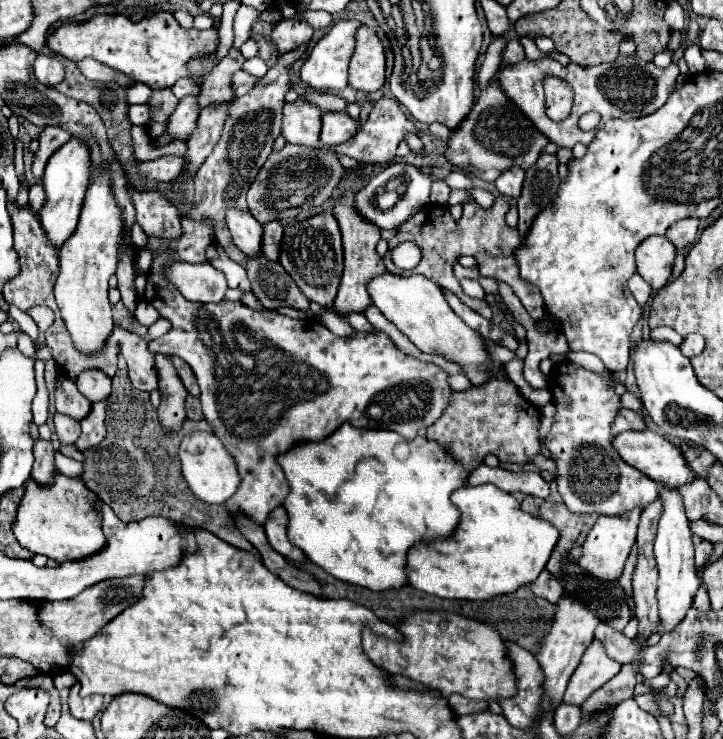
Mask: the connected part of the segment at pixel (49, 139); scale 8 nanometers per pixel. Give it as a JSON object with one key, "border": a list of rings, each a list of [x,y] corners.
{"border":[[[45,126],[43,132],[39,134],[39,150],[35,152],[35,160],[33,160],[33,174],[37,178],[43,176],[45,164],[51,158],[51,154],[63,146],[67,140],[71,138],[71,134],[59,126]]]}

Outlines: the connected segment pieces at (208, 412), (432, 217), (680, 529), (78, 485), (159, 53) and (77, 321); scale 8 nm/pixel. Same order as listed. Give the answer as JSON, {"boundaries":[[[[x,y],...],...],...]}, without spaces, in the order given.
{"boundaries":[[[[181,216],[181,224],[183,236],[179,240],[149,238],[147,244],[147,248],[155,252],[155,262],[151,266],[151,280],[145,288],[145,300],[173,324],[165,336],[151,342],[151,352],[175,354],[183,358],[197,376],[205,420],[211,424],[215,436],[219,436],[233,454],[241,474],[237,494],[225,502],[225,510],[233,524],[237,522],[235,512],[239,512],[251,522],[263,526],[269,512],[283,504],[289,494],[289,484],[275,456],[291,450],[295,444],[325,440],[345,422],[355,428],[385,428],[405,438],[415,438],[419,428],[431,426],[441,416],[443,408],[447,408],[447,400],[451,396],[447,374],[433,364],[425,364],[403,354],[383,332],[357,332],[353,338],[339,338],[317,320],[293,320],[273,310],[257,312],[241,302],[195,304],[185,300],[177,288],[171,288],[171,284],[163,280],[163,264],[175,260],[203,262],[205,250],[213,242],[215,234],[211,224],[205,220],[195,222]]],[[[503,196],[495,198],[495,204],[493,204],[491,210],[481,208],[477,202],[467,202],[463,206],[463,216],[461,216],[459,222],[453,222],[453,218],[451,218],[447,208],[441,208],[437,204],[429,204],[415,218],[411,218],[407,222],[405,230],[403,230],[403,226],[399,228],[399,234],[393,240],[389,240],[389,248],[397,246],[401,240],[415,240],[419,244],[419,248],[423,250],[423,260],[413,272],[435,280],[437,286],[441,286],[443,290],[449,290],[455,296],[459,296],[459,300],[463,304],[467,304],[473,312],[479,312],[483,318],[491,320],[491,306],[485,304],[485,300],[477,300],[477,298],[465,296],[463,290],[461,290],[459,280],[453,276],[453,264],[457,262],[459,256],[463,256],[463,254],[475,256],[477,262],[479,262],[481,276],[489,276],[489,278],[507,282],[513,288],[513,292],[517,294],[517,298],[521,300],[523,308],[529,312],[529,316],[535,322],[539,322],[539,320],[545,318],[543,298],[539,296],[539,288],[535,288],[533,284],[523,282],[519,277],[515,251],[520,246],[521,240],[519,240],[519,232],[511,230],[505,224],[505,214],[507,212],[509,212],[509,200],[507,200],[507,206],[505,206],[505,198]]],[[[659,484],[659,496],[663,500],[663,516],[659,520],[659,532],[655,540],[655,558],[659,568],[659,588],[657,588],[657,600],[659,600],[659,620],[663,624],[663,632],[673,632],[679,622],[683,622],[687,610],[693,604],[693,596],[699,590],[699,578],[697,568],[693,560],[693,542],[691,542],[691,530],[689,520],[683,512],[683,502],[677,492],[677,488],[667,488]]],[[[57,474],[51,486],[35,486],[35,480],[27,480],[27,490],[19,506],[17,522],[13,524],[13,532],[23,548],[33,554],[43,554],[57,564],[89,558],[107,546],[93,500],[95,494],[91,494],[89,488],[77,478]]],[[[159,12],[141,22],[131,22],[127,16],[95,16],[83,24],[63,24],[57,28],[47,46],[73,62],[83,58],[95,58],[109,68],[129,76],[133,82],[147,84],[153,90],[169,88],[179,78],[187,78],[187,62],[195,56],[203,56],[205,50],[205,32],[191,28],[181,28],[171,12]]],[[[93,172],[79,224],[59,248],[59,276],[55,284],[55,298],[61,310],[61,318],[71,334],[75,348],[81,354],[99,352],[113,330],[113,312],[107,298],[107,280],[117,270],[119,248],[123,248],[121,212],[113,200],[107,174]]]]}

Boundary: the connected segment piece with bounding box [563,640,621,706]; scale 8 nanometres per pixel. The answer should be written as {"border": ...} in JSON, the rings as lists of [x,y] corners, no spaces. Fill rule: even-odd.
{"border":[[[593,640],[587,652],[583,654],[581,664],[577,666],[577,670],[569,680],[563,702],[581,706],[597,688],[609,682],[619,670],[621,670],[621,664],[607,656],[599,640]]]}

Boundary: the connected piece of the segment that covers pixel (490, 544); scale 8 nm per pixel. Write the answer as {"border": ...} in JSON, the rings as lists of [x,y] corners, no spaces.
{"border":[[[491,484],[459,488],[451,500],[461,510],[461,522],[449,540],[423,542],[409,552],[411,586],[449,600],[487,600],[537,580],[559,540],[553,524],[523,512],[513,494]]]}

